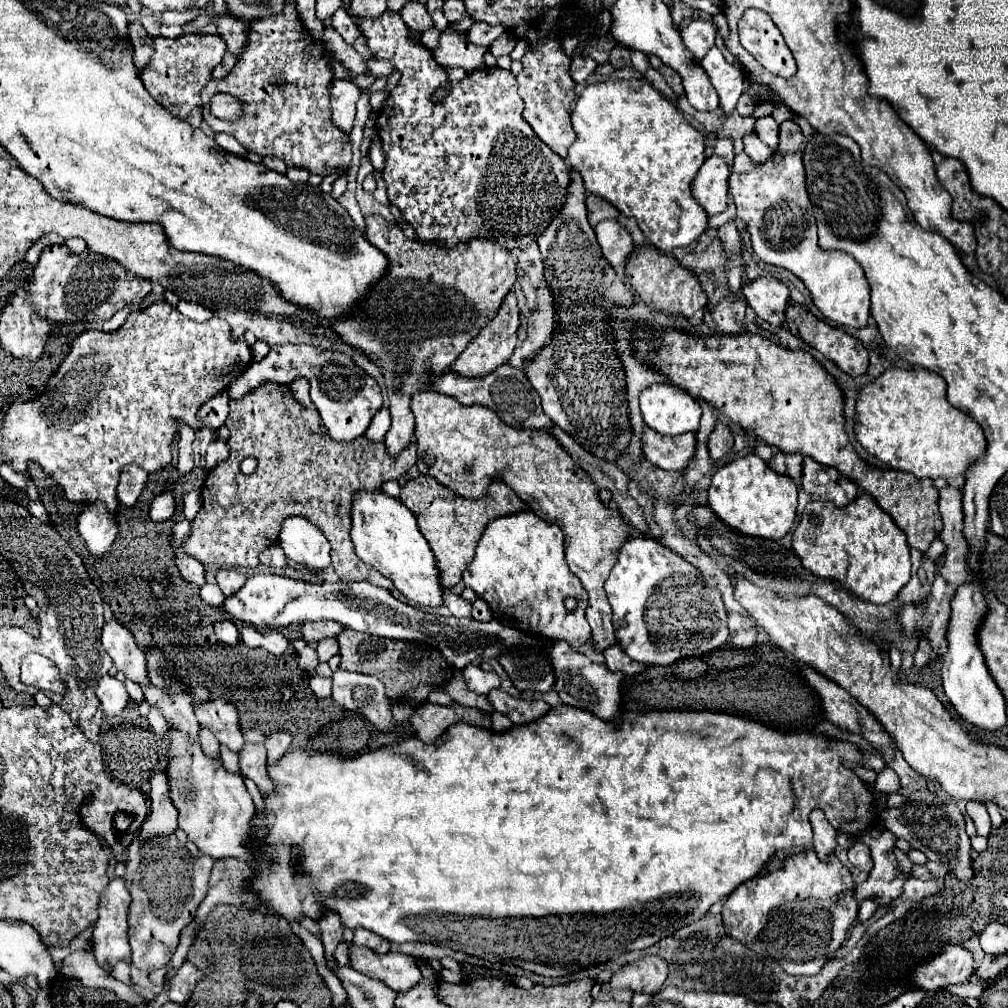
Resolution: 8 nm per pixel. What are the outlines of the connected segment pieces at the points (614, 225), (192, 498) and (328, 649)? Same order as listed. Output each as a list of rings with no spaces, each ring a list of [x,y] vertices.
[[[600,221],[600,225],[596,225],[594,231],[602,255],[608,259],[608,263],[612,267],[624,265],[634,249],[630,233],[618,221]]]
[[[200,489],[188,491],[188,493],[184,495],[184,505],[182,505],[184,517],[186,517],[188,521],[194,521],[196,513],[200,511],[200,505],[202,505],[202,501],[200,501]]]
[[[328,637],[328,639],[324,639],[324,641],[320,641],[320,643],[318,643],[316,651],[318,651],[318,659],[320,659],[322,663],[326,663],[330,657],[338,655],[340,647],[336,645],[336,639],[334,639],[334,637],[332,637],[332,639]]]

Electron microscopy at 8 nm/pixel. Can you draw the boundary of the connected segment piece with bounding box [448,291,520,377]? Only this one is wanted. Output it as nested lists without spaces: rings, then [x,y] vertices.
[[[510,291],[510,293],[506,295],[504,303],[500,305],[498,313],[496,313],[498,317],[494,317],[494,319],[474,337],[474,341],[464,349],[464,353],[462,353],[448,369],[452,369],[452,373],[456,373],[456,375],[460,375],[460,377],[480,377],[480,375],[484,377],[484,375],[496,371],[500,365],[508,363],[508,359],[510,359],[510,355],[512,355],[514,347],[516,347],[516,331],[518,331],[518,325],[520,325],[518,313],[520,313],[520,309],[518,309],[516,295],[514,295],[514,291]]]

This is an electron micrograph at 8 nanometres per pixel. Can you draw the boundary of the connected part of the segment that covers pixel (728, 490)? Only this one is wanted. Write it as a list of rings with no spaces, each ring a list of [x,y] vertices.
[[[748,453],[734,459],[732,463],[720,467],[708,489],[708,507],[716,513],[720,521],[736,529],[742,535],[762,537],[770,541],[780,541],[796,519],[798,487],[796,483],[780,473],[774,473],[758,455]]]

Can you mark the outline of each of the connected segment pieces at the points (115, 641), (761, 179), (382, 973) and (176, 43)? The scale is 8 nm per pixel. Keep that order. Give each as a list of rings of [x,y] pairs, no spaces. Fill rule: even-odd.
[[[106,621],[102,627],[102,647],[110,653],[114,667],[122,671],[128,679],[142,685],[142,689],[150,687],[146,679],[146,659],[144,651],[136,645],[134,637],[126,627],[118,621]]]
[[[802,151],[778,155],[744,175],[730,175],[730,193],[738,207],[738,217],[750,229],[754,253],[768,265],[792,271],[812,295],[824,317],[846,327],[864,327],[870,317],[870,285],[862,267],[844,251],[826,251],[818,245],[816,221],[806,191],[806,171]]]
[[[352,943],[350,965],[352,969],[372,979],[386,983],[396,993],[406,993],[422,979],[418,959],[400,951],[388,951],[386,955],[378,955],[378,953],[372,953],[372,949],[364,949]]]
[[[188,33],[180,39],[166,39],[154,37],[154,55],[150,65],[142,71],[142,83],[148,93],[168,109],[176,119],[198,127],[202,123],[202,105],[200,105],[200,91],[212,79],[214,67],[222,61],[226,49],[224,41],[214,35],[202,33]]]

